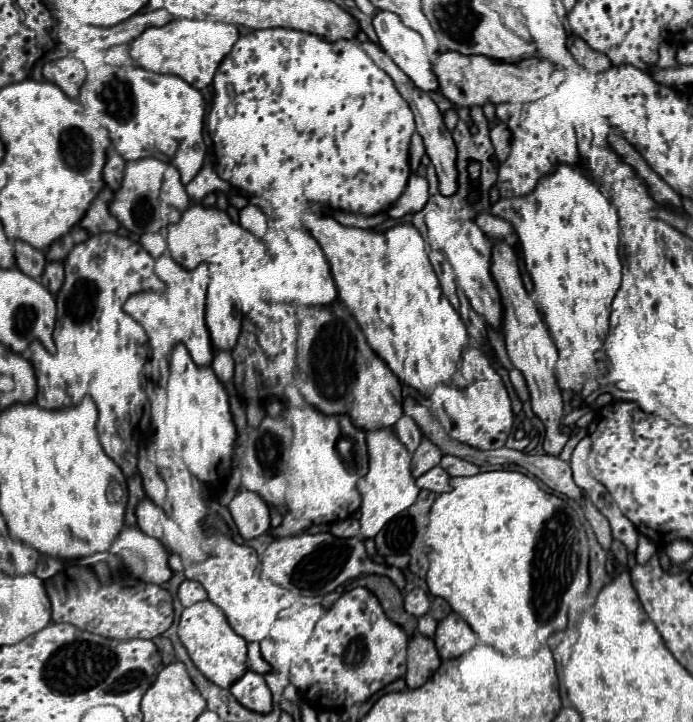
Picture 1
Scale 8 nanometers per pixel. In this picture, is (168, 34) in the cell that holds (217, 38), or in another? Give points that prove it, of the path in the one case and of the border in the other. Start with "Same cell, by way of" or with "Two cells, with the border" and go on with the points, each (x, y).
Same cell, by way of (206, 29)

